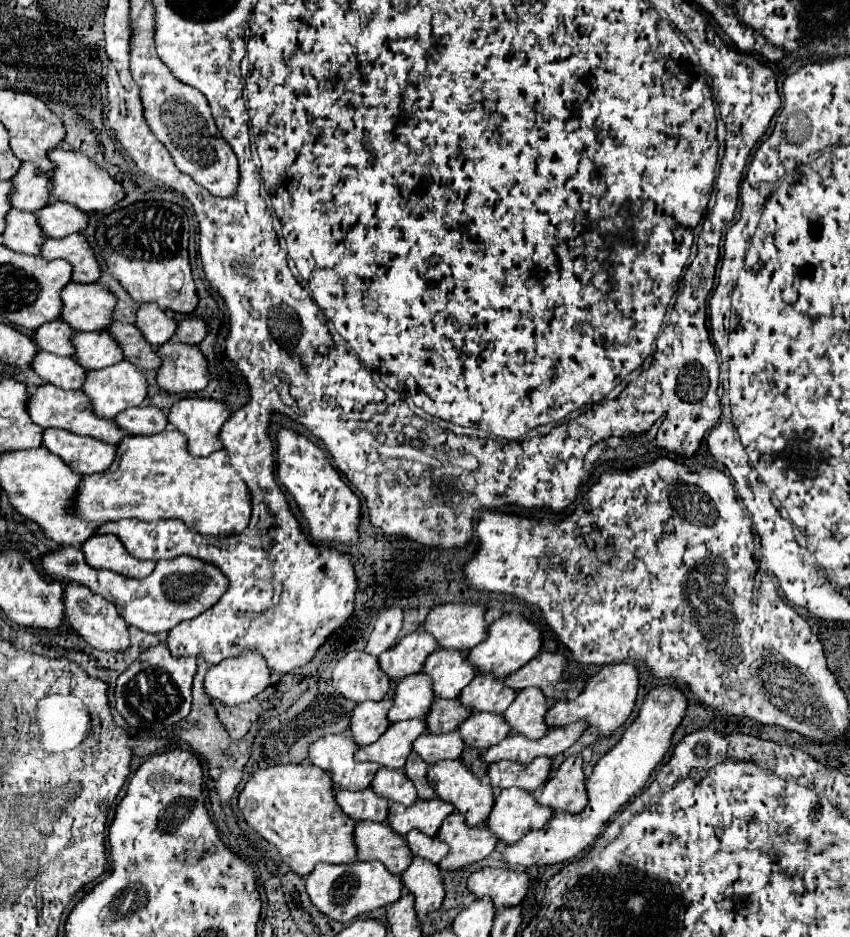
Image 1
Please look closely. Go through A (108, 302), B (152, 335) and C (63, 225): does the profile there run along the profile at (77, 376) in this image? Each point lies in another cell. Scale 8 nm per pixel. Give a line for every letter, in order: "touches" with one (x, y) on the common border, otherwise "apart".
A: apart
B: apart
C: apart

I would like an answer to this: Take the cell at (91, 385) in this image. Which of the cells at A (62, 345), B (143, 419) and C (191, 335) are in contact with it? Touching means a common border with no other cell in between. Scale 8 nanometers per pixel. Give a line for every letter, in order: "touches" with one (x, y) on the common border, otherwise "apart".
A: apart
B: touches (126, 409)
C: apart

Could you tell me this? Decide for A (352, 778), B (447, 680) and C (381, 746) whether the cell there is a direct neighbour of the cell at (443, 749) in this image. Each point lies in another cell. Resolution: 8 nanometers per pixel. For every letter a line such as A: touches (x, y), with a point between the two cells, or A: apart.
A: apart
B: apart
C: touches (415, 739)

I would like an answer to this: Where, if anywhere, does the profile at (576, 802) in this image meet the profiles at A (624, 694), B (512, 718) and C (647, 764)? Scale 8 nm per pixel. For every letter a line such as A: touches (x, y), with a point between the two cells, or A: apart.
A: apart
B: apart
C: touches (578, 811)

